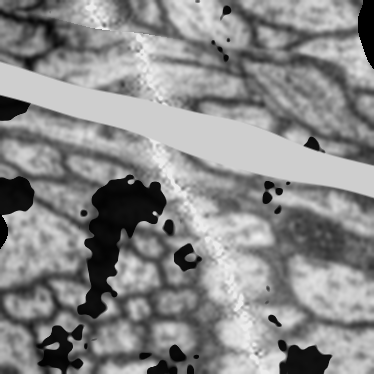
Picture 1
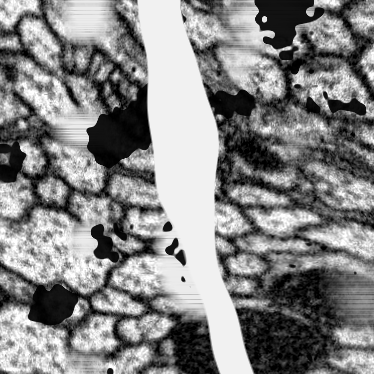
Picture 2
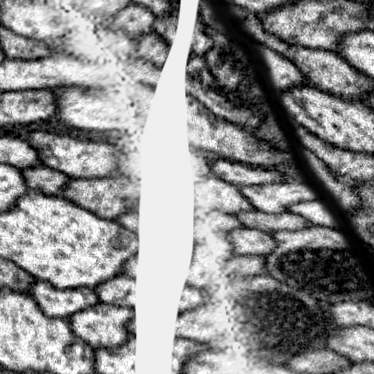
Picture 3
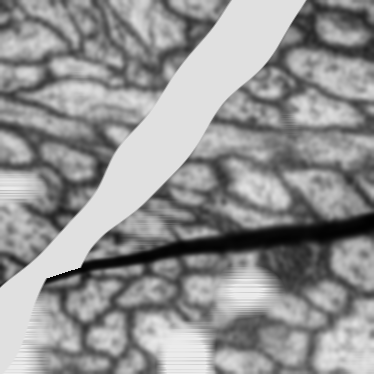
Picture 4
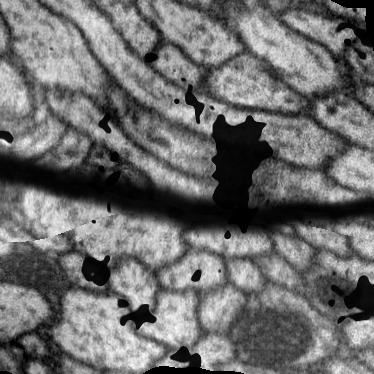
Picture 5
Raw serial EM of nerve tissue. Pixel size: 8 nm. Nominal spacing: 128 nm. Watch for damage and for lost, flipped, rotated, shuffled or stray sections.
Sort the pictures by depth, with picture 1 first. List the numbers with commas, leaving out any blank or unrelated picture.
1, 4, 3, 2, 5

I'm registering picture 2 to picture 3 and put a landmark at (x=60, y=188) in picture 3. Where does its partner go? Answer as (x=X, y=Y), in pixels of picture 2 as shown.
(x=49, y=192)

